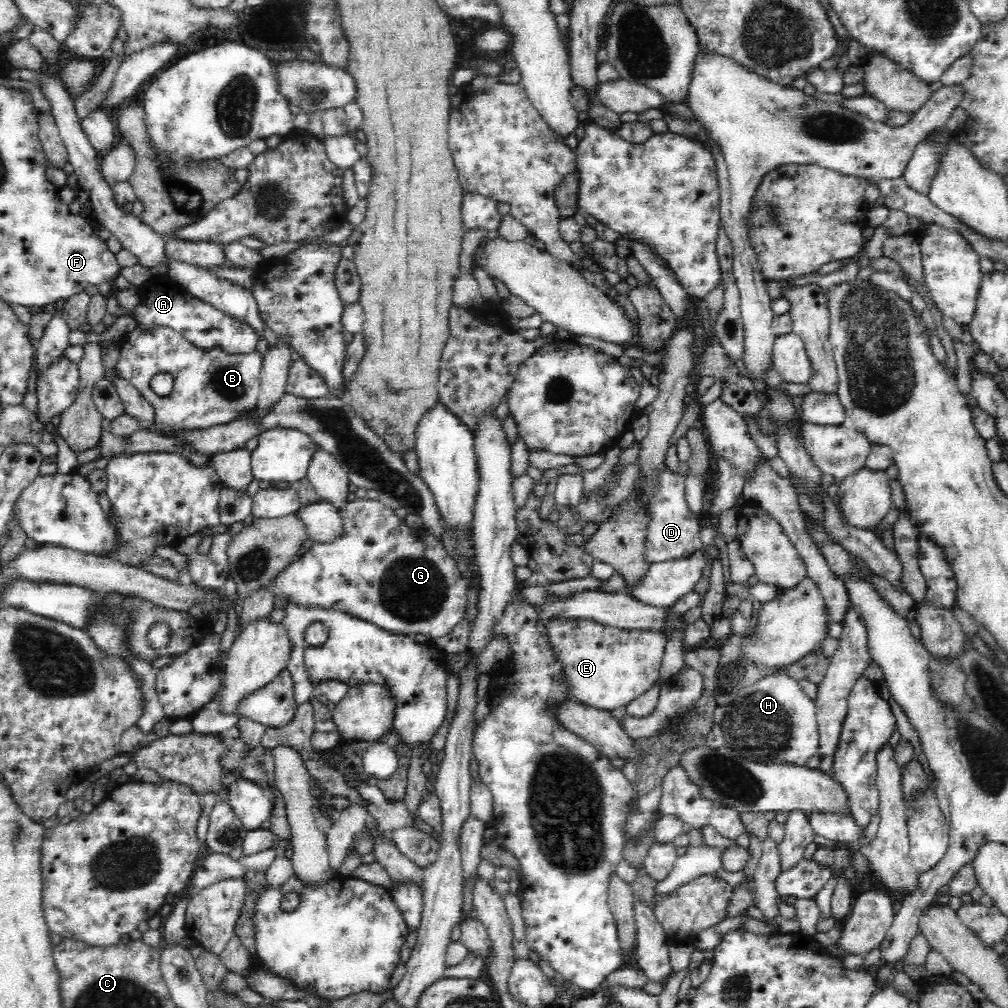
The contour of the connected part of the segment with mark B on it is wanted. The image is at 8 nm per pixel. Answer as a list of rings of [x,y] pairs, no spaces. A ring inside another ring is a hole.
[[[166,326],[152,327],[142,331],[137,327],[125,339],[118,343],[120,357],[115,368],[124,380],[133,384],[155,410],[155,425],[163,434],[174,435],[181,431],[202,431],[218,424],[228,424],[246,408],[256,406],[260,394],[260,373],[262,359],[256,351],[249,353],[225,353],[220,348],[206,351],[194,347],[186,341],[182,333]],[[166,372],[173,376],[173,389],[170,394],[159,396],[150,387],[150,380],[155,374]]]

